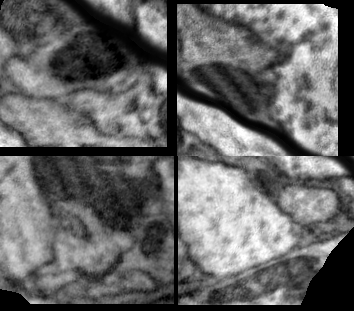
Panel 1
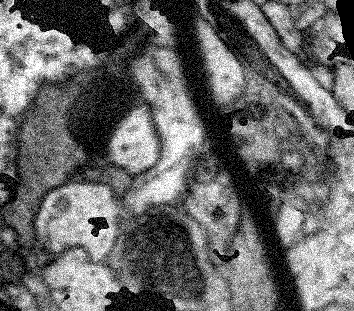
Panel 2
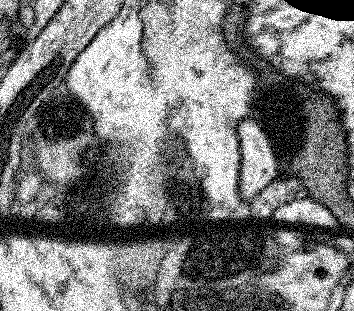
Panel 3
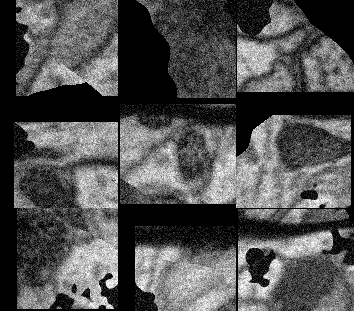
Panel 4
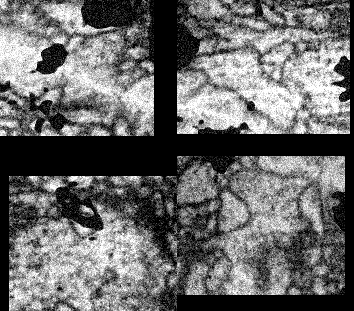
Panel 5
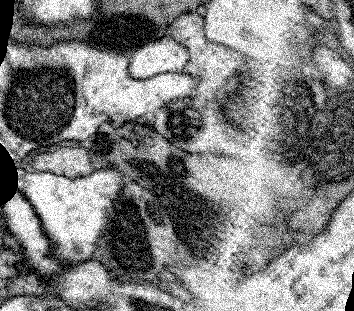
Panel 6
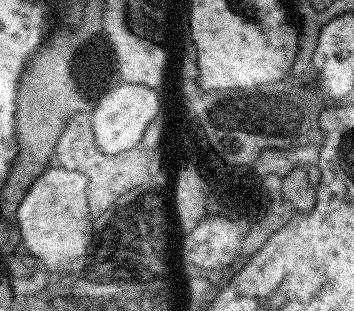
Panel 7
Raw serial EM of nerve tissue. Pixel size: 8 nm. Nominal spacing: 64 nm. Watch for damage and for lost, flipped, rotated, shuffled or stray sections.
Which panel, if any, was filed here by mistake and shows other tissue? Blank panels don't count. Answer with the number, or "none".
5

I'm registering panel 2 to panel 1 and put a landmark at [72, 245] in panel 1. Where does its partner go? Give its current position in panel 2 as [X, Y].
[304, 225]

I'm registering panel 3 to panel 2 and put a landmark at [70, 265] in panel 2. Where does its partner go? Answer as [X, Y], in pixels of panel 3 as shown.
[313, 248]

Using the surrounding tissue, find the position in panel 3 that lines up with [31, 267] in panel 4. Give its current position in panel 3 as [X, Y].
[268, 264]

